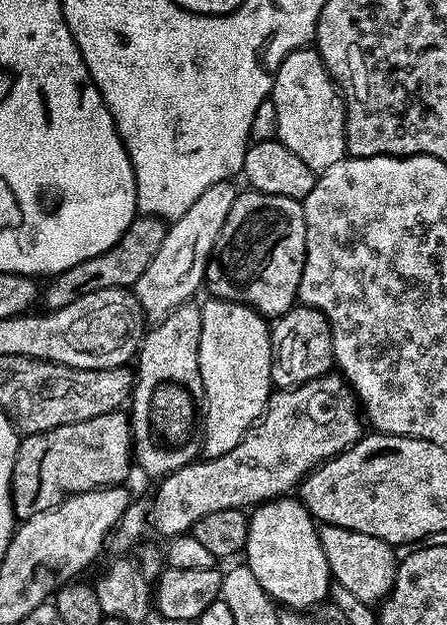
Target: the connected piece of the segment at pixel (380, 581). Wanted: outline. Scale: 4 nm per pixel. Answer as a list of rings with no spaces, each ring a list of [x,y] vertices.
[[[320,524],[318,530],[334,584],[364,603],[382,602],[395,582],[396,550],[373,535],[365,535],[365,531],[349,531],[345,527],[325,524]]]

